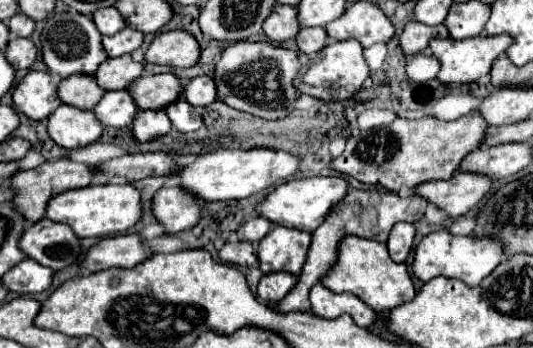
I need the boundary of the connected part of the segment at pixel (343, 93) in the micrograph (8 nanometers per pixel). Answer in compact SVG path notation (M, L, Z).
M341 41L341 43L329 43L321 49L321 59L311 63L299 79L295 79L295 87L301 95L311 95L323 103L337 103L351 99L363 85L363 81L369 77L369 67L363 59L363 47L355 41Z

